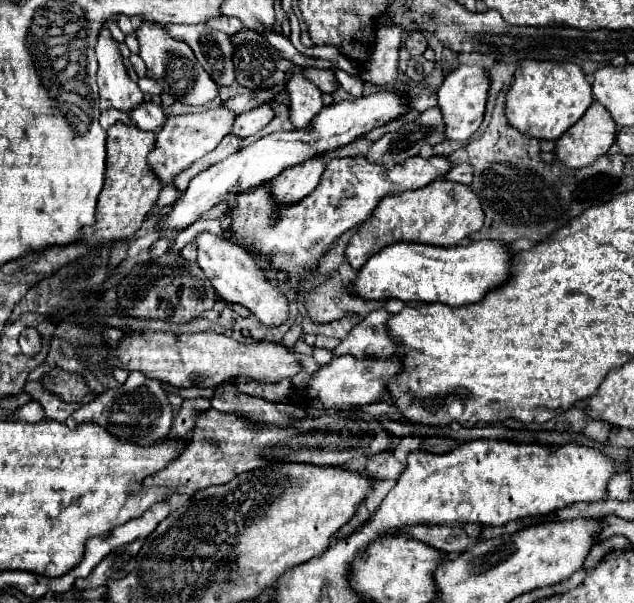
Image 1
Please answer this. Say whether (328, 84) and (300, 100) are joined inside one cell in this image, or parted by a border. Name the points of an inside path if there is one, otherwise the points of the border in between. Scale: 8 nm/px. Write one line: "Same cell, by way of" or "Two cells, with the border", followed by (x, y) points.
Two cells, with the border (304, 68), (304, 74), (313, 83), (315, 83), (317, 87), (319, 87), (319, 89), (322, 91), (322, 94)

